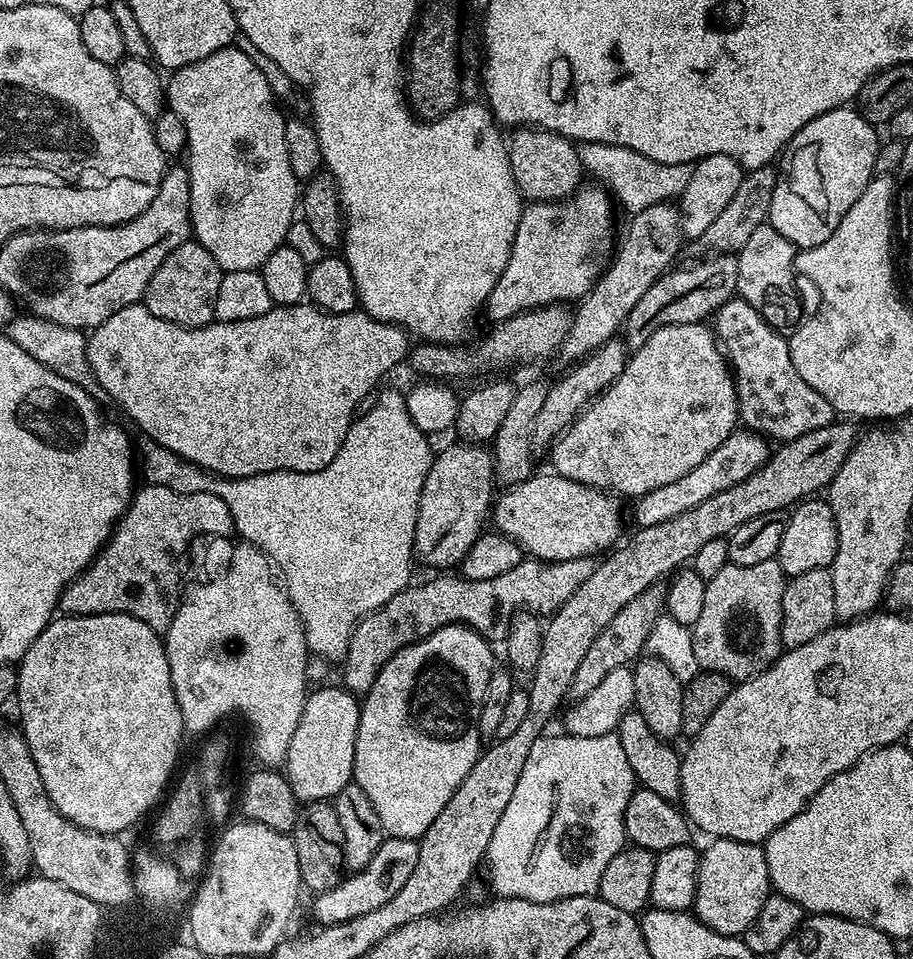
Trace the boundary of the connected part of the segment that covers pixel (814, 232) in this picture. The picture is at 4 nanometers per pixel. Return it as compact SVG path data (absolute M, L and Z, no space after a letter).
M845 106L806 122L794 134L782 156L784 165L778 168L767 223L797 250L826 242L838 230L842 214L858 202L858 194L877 175L876 159L882 140L876 137L876 132L874 125L855 107Z

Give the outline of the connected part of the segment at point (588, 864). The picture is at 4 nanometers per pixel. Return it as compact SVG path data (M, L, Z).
M545 734L530 746L526 766L522 766L518 786L514 786L514 795L510 797L502 818L498 818L498 826L494 826L486 853L486 866L488 864L488 876L497 897L554 902L599 893L606 862L626 847L626 802L630 802L638 785L630 762L626 762L622 742L615 734L598 738L559 735Z

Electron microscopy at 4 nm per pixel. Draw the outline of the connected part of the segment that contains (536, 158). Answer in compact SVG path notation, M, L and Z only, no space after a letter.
M520 126L507 141L510 170L514 174L516 189L528 202L545 200L564 200L581 187L582 167L576 153L576 144L556 132L547 132L545 128Z

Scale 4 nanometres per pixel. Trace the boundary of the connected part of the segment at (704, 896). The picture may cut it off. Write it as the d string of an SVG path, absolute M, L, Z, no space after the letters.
M716 838L709 844L712 845L700 852L694 915L718 934L743 937L754 918L758 918L762 902L766 902L766 898L773 891L766 866L766 854L761 845L737 840Z

